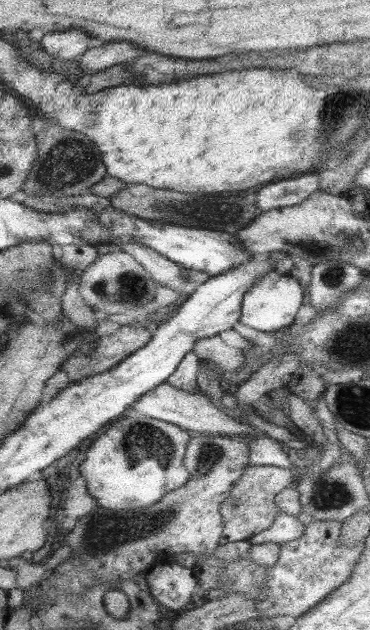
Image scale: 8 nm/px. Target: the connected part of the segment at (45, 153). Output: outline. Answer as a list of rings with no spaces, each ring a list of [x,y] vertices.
[[[49,120],[43,121],[41,130],[35,135],[37,158],[33,169],[26,174],[26,180],[20,187],[27,195],[59,194],[61,197],[82,195],[104,178],[105,166],[101,164],[101,156],[97,148],[84,134],[63,128]]]

